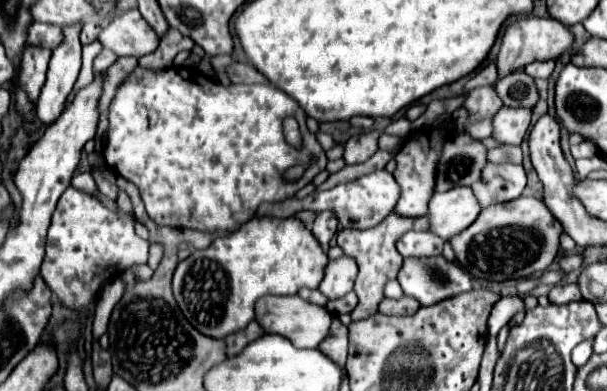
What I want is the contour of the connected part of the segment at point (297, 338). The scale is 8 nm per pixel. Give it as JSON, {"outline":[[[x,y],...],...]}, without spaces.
{"outline":[[[299,295],[293,297],[261,297],[255,303],[255,319],[259,325],[263,325],[265,333],[277,333],[287,337],[295,347],[319,347],[319,343],[327,337],[327,331],[331,327],[333,315],[319,305],[303,301]]]}

